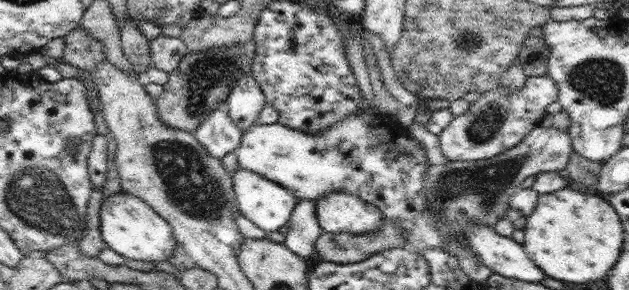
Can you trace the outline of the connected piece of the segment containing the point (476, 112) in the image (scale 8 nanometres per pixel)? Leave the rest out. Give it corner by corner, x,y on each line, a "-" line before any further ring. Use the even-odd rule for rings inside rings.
548,75
529,77
524,87
516,92
500,85
481,93
476,101
470,102
465,114
454,117
437,135
442,153
451,162
483,160
500,155
516,147
534,127
543,125
542,118
547,115
548,105
556,101
558,85

